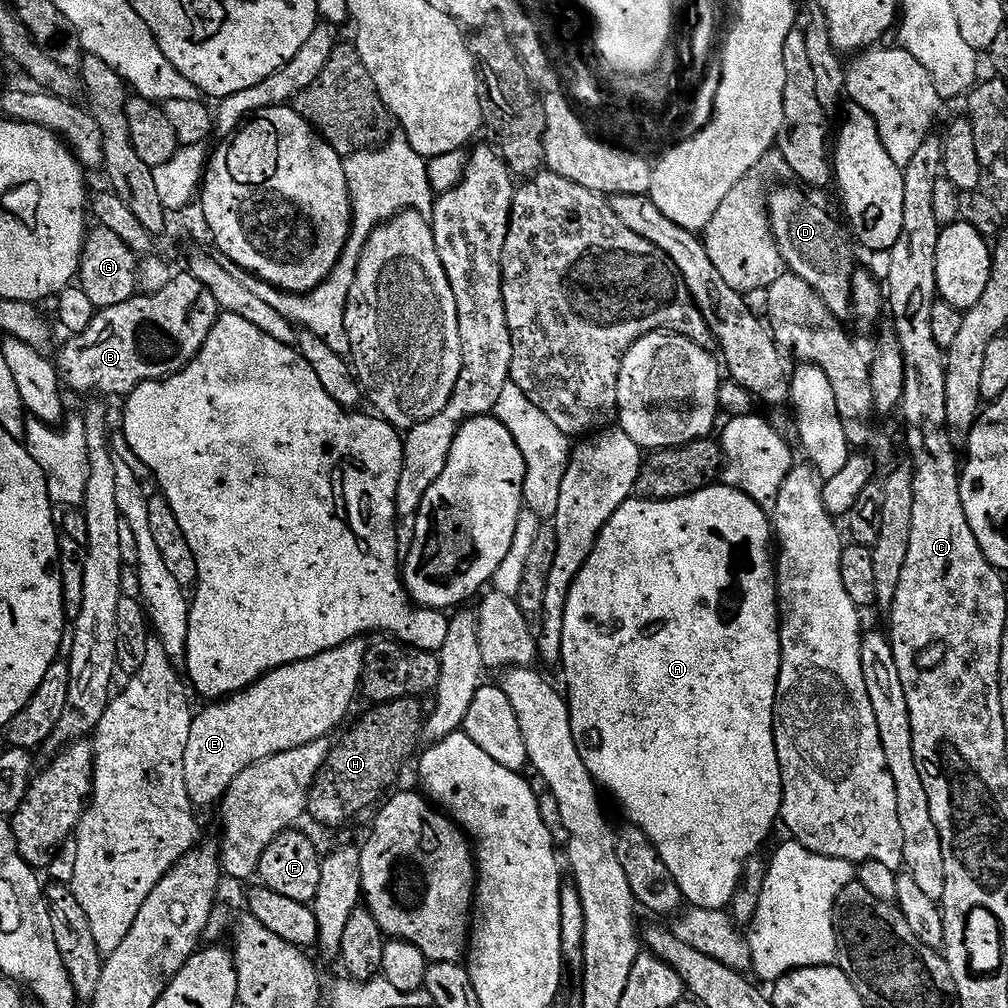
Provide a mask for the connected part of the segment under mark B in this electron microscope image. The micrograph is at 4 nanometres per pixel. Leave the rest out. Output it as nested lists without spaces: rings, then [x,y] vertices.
[[[190,274],[183,275],[173,275],[170,286],[158,290],[158,294],[137,294],[118,306],[99,309],[94,322],[90,322],[86,330],[69,335],[60,352],[60,360],[58,359],[61,381],[76,392],[96,392],[92,394],[99,394],[104,398],[124,398],[139,384],[164,380],[175,372],[181,372],[199,354],[200,347],[216,325],[217,318],[222,315],[218,302],[214,302],[214,294],[210,294],[210,290],[202,286],[198,278]]]

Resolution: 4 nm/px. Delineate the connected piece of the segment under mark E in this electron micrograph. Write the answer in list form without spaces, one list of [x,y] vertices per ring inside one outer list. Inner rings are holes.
[[[363,639],[351,640],[314,658],[266,672],[249,688],[197,711],[192,717],[184,759],[186,794],[190,794],[193,805],[219,805],[234,778],[246,766],[262,762],[262,758],[331,737],[331,732],[347,718],[352,699],[358,696],[367,653],[368,644]]]

